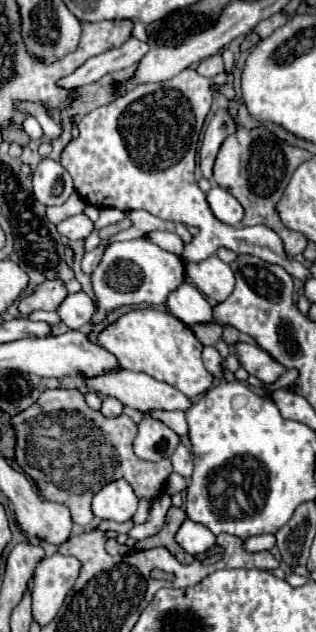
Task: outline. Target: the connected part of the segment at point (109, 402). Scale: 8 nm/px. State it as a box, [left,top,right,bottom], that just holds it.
[101,398,123,416]

